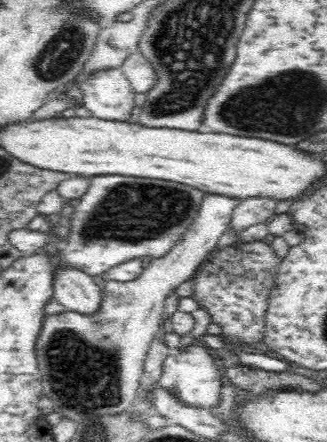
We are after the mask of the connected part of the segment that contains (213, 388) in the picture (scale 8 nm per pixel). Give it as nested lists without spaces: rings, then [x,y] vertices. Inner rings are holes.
[[[193,341],[186,347],[170,348],[170,351],[162,358],[159,384],[166,390],[177,395],[182,402],[190,406],[210,409],[220,403],[220,387],[225,382],[218,362],[206,351],[201,342]]]

